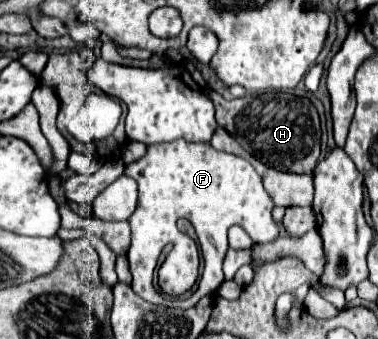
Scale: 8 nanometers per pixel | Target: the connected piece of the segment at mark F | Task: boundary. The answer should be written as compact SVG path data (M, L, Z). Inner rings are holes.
M161 142L147 146L143 158L125 166L123 174L137 180L139 184L139 202L135 212L129 216L131 226L131 246L127 252L129 268L133 274L133 290L151 304L163 304L171 308L191 308L205 294L217 290L223 282L223 258L227 252L227 230L233 224L239 224L247 230L255 244L267 244L279 238L279 226L273 220L273 198L261 186L261 178L251 168L247 170L247 160L241 156L219 152L209 142ZM179 218L189 218L193 224L204 268L197 292L187 300L165 300L153 288L153 268L157 266L161 250L173 240L175 222Z

